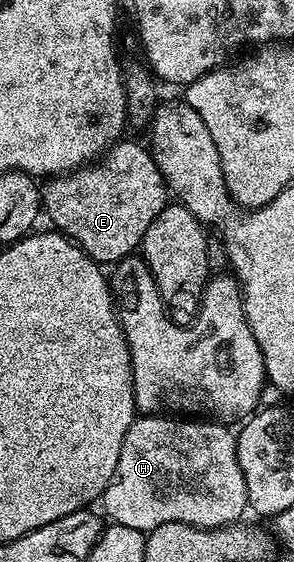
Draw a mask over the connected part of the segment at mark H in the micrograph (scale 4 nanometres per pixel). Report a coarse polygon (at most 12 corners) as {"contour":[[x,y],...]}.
{"contour":[[134,417],[110,523],[234,525],[249,506],[234,431]]}

